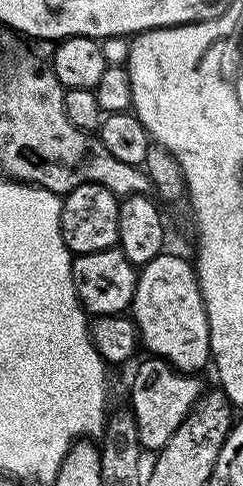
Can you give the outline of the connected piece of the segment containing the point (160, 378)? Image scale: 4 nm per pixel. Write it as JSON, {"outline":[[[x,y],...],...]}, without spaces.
{"outline":[[[145,356],[133,374],[133,383],[129,386],[129,398],[138,440],[146,451],[156,452],[175,436],[175,428],[187,420],[191,408],[198,402],[203,393],[203,385],[195,375],[178,368],[172,362],[156,356]]]}

